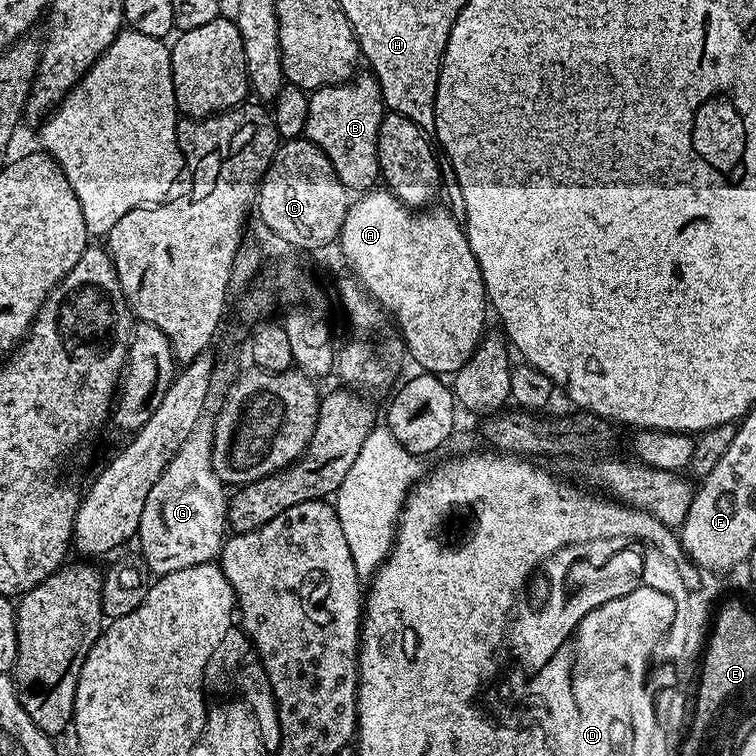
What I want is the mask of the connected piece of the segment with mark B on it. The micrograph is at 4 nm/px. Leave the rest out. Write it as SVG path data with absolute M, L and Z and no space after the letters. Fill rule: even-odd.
M365 74L361 80L356 79L349 79L343 84L329 84L309 95L304 136L314 142L326 158L330 158L334 174L338 174L349 193L363 194L375 189L380 180L378 126L386 109L376 77Z

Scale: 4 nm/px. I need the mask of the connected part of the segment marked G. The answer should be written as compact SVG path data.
M202 418L190 438L182 442L158 482L154 482L154 490L150 490L146 506L142 506L138 541L149 570L156 572L152 574L161 577L174 570L213 563L224 547L229 499L226 486L212 468L210 424Z

